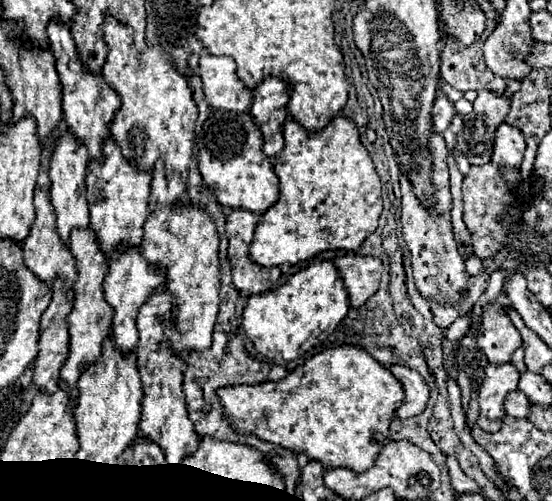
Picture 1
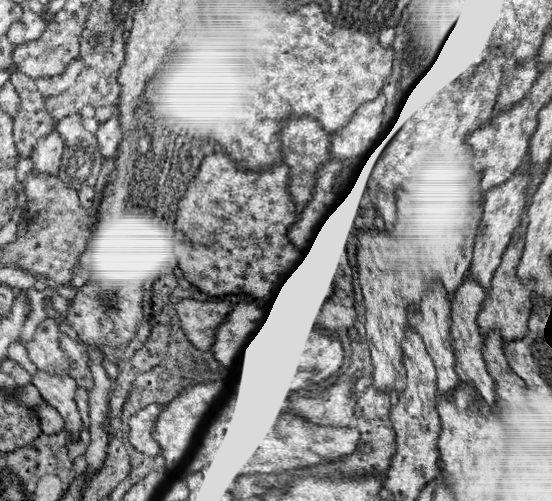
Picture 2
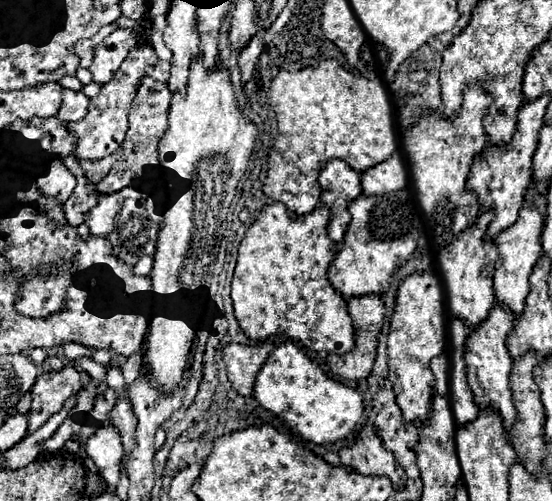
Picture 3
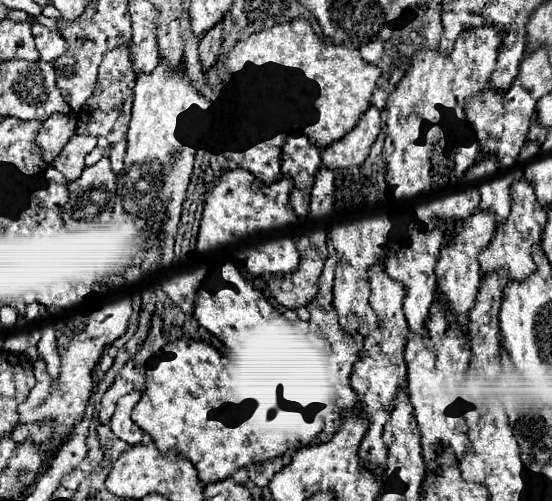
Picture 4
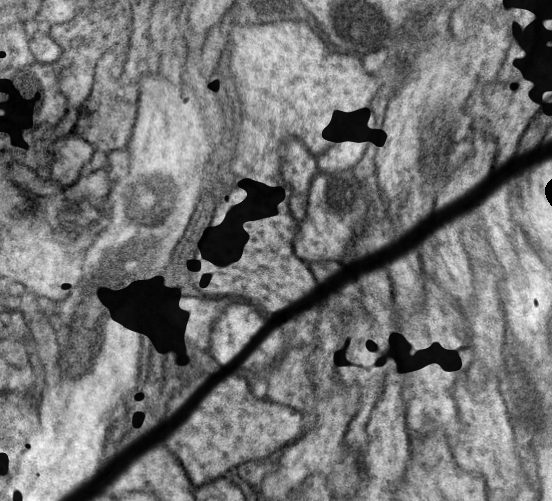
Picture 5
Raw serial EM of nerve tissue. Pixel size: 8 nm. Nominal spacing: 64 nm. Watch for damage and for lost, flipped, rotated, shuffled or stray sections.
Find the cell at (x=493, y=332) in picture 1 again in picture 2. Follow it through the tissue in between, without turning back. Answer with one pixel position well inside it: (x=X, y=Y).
(x=47, y=355)

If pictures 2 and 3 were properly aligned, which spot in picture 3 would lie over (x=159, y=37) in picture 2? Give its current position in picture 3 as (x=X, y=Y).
(x=202, y=110)

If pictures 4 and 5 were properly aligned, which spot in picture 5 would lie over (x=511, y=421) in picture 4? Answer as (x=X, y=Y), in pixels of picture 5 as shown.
(x=512, y=417)

